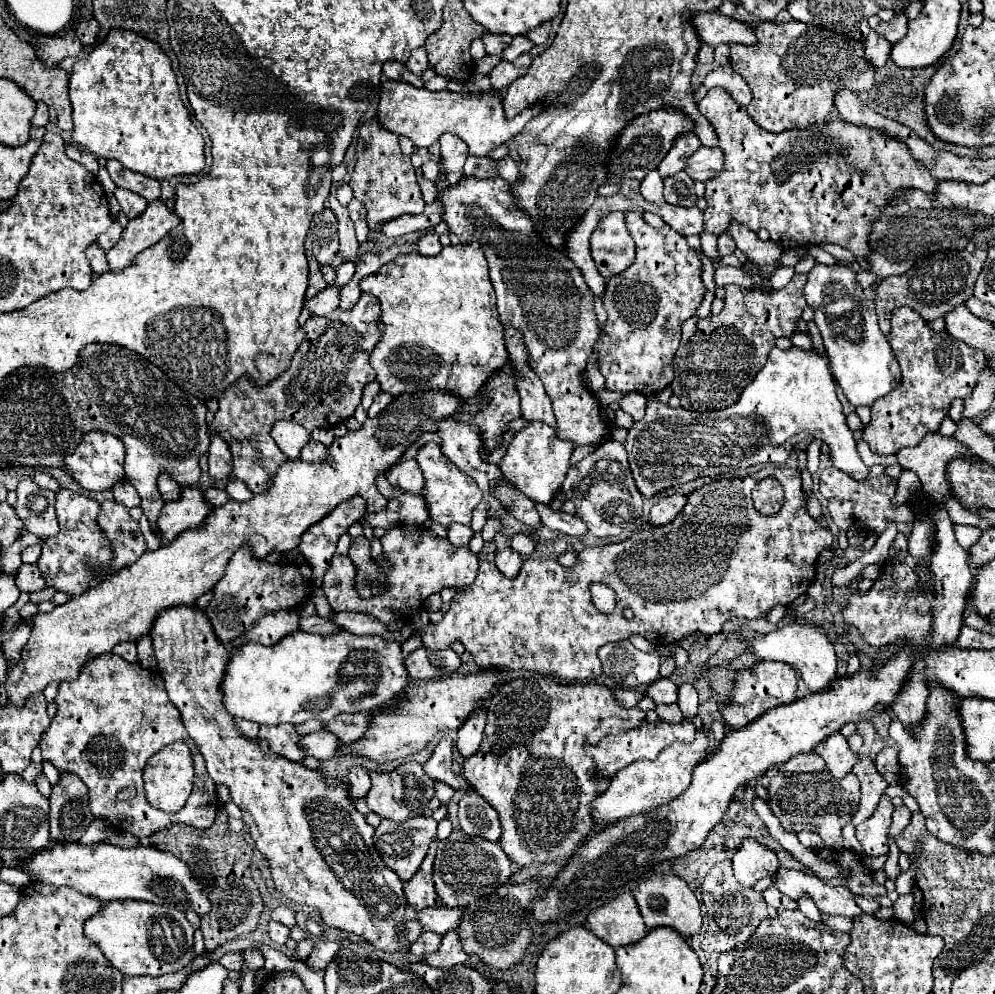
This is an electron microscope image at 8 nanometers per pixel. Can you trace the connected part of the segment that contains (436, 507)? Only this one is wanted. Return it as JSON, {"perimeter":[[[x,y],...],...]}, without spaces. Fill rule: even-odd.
{"perimeter":[[[427,443],[419,449],[417,453],[417,463],[423,471],[425,477],[425,503],[427,503],[427,511],[429,517],[437,523],[441,523],[443,527],[449,527],[451,523],[463,523],[469,525],[471,523],[471,511],[473,507],[483,499],[475,479],[471,479],[467,473],[459,471],[441,451],[441,447],[437,443]]]}

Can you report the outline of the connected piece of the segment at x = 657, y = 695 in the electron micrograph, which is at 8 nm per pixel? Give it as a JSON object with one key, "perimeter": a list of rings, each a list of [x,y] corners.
{"perimeter":[[[657,679],[645,689],[645,695],[651,697],[657,705],[661,703],[675,703],[677,701],[677,685],[671,679]]]}

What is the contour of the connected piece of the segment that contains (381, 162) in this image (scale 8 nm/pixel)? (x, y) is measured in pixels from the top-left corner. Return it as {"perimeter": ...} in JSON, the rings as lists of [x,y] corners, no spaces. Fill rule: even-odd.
{"perimeter":[[[371,117],[359,127],[355,157],[357,165],[351,173],[349,185],[353,189],[353,197],[359,199],[367,209],[367,225],[371,235],[377,235],[381,223],[387,223],[395,217],[401,217],[405,213],[423,213],[425,201],[411,159],[401,153],[397,135],[393,135],[391,131],[383,131],[383,127],[375,123],[375,117]]]}

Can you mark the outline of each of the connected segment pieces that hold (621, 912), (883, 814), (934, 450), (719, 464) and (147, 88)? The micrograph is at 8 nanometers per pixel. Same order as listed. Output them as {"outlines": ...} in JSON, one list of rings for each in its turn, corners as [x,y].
{"outlines":[[[[629,891],[611,899],[603,907],[587,915],[589,929],[607,945],[621,947],[637,943],[647,935],[647,927],[641,919],[637,903]]],[[[885,797],[885,801],[879,801],[873,815],[857,825],[857,839],[861,841],[867,857],[887,855],[889,851],[887,833],[889,833],[893,809],[895,805],[891,803],[891,797]]],[[[937,431],[925,435],[923,443],[917,447],[905,447],[903,451],[897,451],[899,465],[915,471],[921,479],[923,491],[927,491],[933,499],[937,499],[937,495],[951,493],[951,483],[947,483],[947,463],[957,457],[979,461],[979,457],[967,445]]],[[[774,346],[765,367],[731,407],[695,413],[681,407],[671,409],[655,395],[649,395],[647,413],[629,429],[625,449],[629,453],[629,465],[637,489],[649,499],[659,491],[703,475],[715,477],[765,463],[783,465],[789,458],[791,447],[807,439],[821,439],[827,443],[833,465],[849,473],[853,479],[865,479],[869,475],[841,411],[827,355],[817,353],[815,349],[803,351],[791,347],[783,351]]],[[[111,29],[109,35],[83,59],[71,67],[69,99],[73,105],[73,141],[103,159],[117,159],[123,167],[151,179],[201,173],[205,167],[203,135],[193,125],[181,101],[179,85],[163,49],[133,31]]]]}

